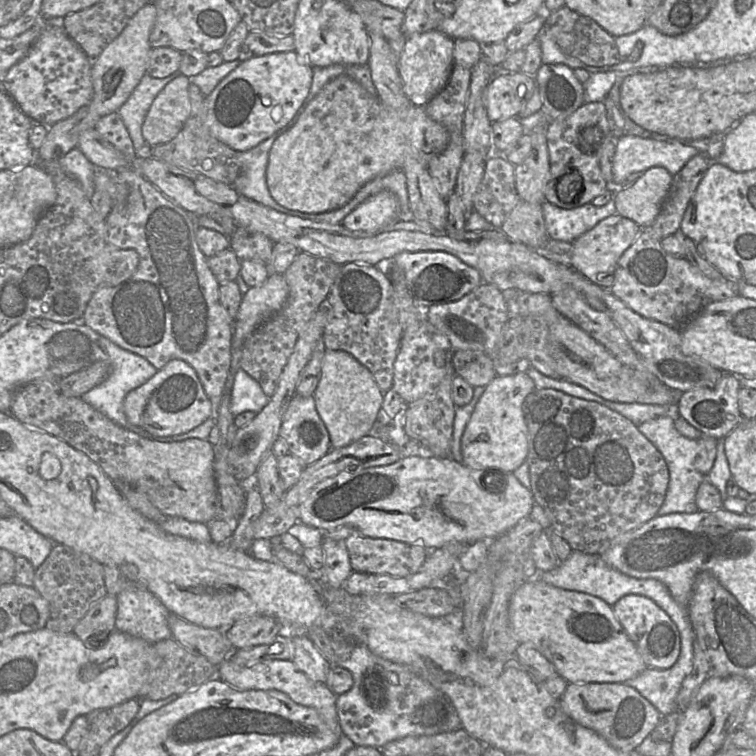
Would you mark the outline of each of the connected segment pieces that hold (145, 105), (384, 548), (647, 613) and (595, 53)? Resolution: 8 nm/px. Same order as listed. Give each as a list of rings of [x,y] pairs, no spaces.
[[[147,73],[133,90],[127,101],[117,111],[132,140],[136,155],[152,158],[150,147],[142,135],[142,125],[149,108],[158,93],[179,73],[165,78],[153,78]]]
[[[342,526],[324,532],[324,538],[339,540],[345,544],[351,568],[354,572],[389,575],[393,577],[410,576],[419,570],[429,553],[429,550],[420,544],[408,544],[396,540],[366,537],[351,526]]]
[[[628,594],[615,602],[612,609],[627,636],[637,647],[647,668],[667,669],[677,661],[680,653],[678,629],[655,602],[645,596]]]
[[[566,5],[556,11],[546,12],[544,28],[549,29],[553,39],[565,55],[574,57],[586,65],[602,67],[613,66],[621,62],[615,38],[593,19],[578,14]]]

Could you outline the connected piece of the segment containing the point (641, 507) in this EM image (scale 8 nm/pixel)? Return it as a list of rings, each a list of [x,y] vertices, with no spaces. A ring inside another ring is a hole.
[[[535,388],[524,400],[524,417],[529,431],[529,444],[526,462],[530,472],[530,491],[534,502],[542,507],[551,521],[551,530],[560,535],[572,551],[601,555],[620,536],[635,530],[657,516],[662,506],[669,484],[669,471],[662,454],[642,434],[638,428],[621,414],[594,401],[577,398],[555,389]]]

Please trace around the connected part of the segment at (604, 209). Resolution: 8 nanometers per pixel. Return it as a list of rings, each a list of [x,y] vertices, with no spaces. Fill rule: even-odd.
[[[616,190],[612,191],[612,199],[601,207],[587,203],[574,209],[563,209],[545,199],[542,209],[548,237],[553,240],[574,242],[600,221],[616,214],[616,193]]]

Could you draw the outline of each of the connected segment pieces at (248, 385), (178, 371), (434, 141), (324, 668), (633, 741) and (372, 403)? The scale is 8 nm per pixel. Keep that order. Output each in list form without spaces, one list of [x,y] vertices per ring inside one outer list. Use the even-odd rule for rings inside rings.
[[[239,369],[235,373],[230,401],[230,411],[234,416],[244,411],[258,413],[269,399],[260,384],[244,370]]]
[[[170,360],[147,382],[128,392],[124,398],[127,421],[153,436],[184,434],[213,417],[213,406],[196,371],[183,360]]]
[[[340,75],[329,82],[318,92],[308,106],[302,110],[297,121],[273,143],[269,152],[266,171],[267,187],[272,198],[281,206],[304,213],[323,213],[339,209],[346,205],[355,194],[371,180],[384,176],[395,170],[403,170],[406,165],[420,163],[428,167],[429,162],[443,152],[449,142],[449,133],[444,126],[430,118],[425,106],[411,104],[406,109],[394,109],[382,103],[378,95],[370,94],[359,82],[347,75]]]
[[[307,634],[292,636],[293,662],[314,682],[326,683],[332,665],[317,650]]]
[[[568,683],[560,697],[563,711],[576,723],[588,728],[612,747],[634,750],[656,727],[662,715],[637,690],[625,683]]]
[[[325,350],[320,380],[313,397],[316,410],[328,430],[331,447],[341,448],[369,435],[370,430],[380,416],[384,396],[370,371],[352,355],[341,350]]]

